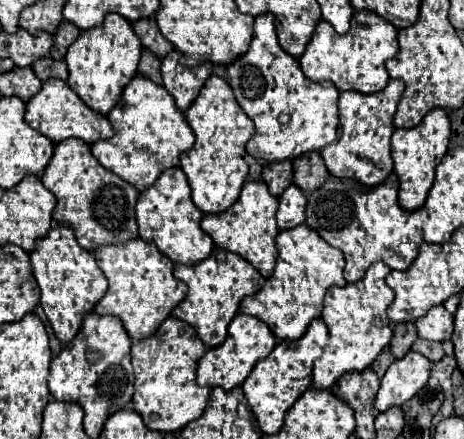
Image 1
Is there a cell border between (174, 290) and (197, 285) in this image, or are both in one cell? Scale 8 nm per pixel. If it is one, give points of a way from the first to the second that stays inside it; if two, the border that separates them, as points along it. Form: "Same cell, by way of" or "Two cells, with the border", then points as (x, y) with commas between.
Two cells, with the border (171, 316), (172, 311), (184, 301), (187, 295), (187, 285), (174, 277), (173, 270), (175, 264)

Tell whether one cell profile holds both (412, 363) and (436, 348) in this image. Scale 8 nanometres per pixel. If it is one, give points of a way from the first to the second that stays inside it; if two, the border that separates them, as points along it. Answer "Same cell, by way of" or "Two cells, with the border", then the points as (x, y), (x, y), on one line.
Two cells, with the border (411, 350), (415, 351), (416, 353), (425, 355), (431, 361), (431, 364)

